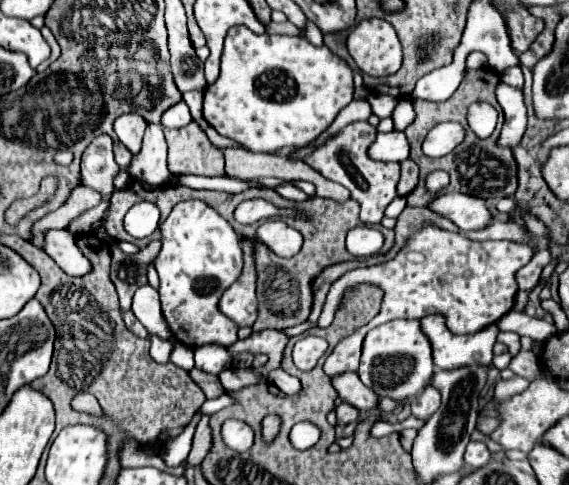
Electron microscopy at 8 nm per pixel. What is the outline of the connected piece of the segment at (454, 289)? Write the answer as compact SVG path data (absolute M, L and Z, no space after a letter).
M424 224L418 232L408 236L400 252L382 264L356 268L340 276L326 296L318 326L326 328L334 320L336 306L340 302L340 292L348 286L370 282L384 290L384 300L380 312L362 328L342 338L324 362L324 372L328 376L338 372L356 372L358 358L364 336L390 320L396 318L422 318L430 314L446 316L446 326L452 334L474 334L490 324L496 324L504 314L514 308L518 284L514 280L516 270L526 266L532 258L528 246L518 246L512 242L474 242L460 232L448 232L434 224Z

